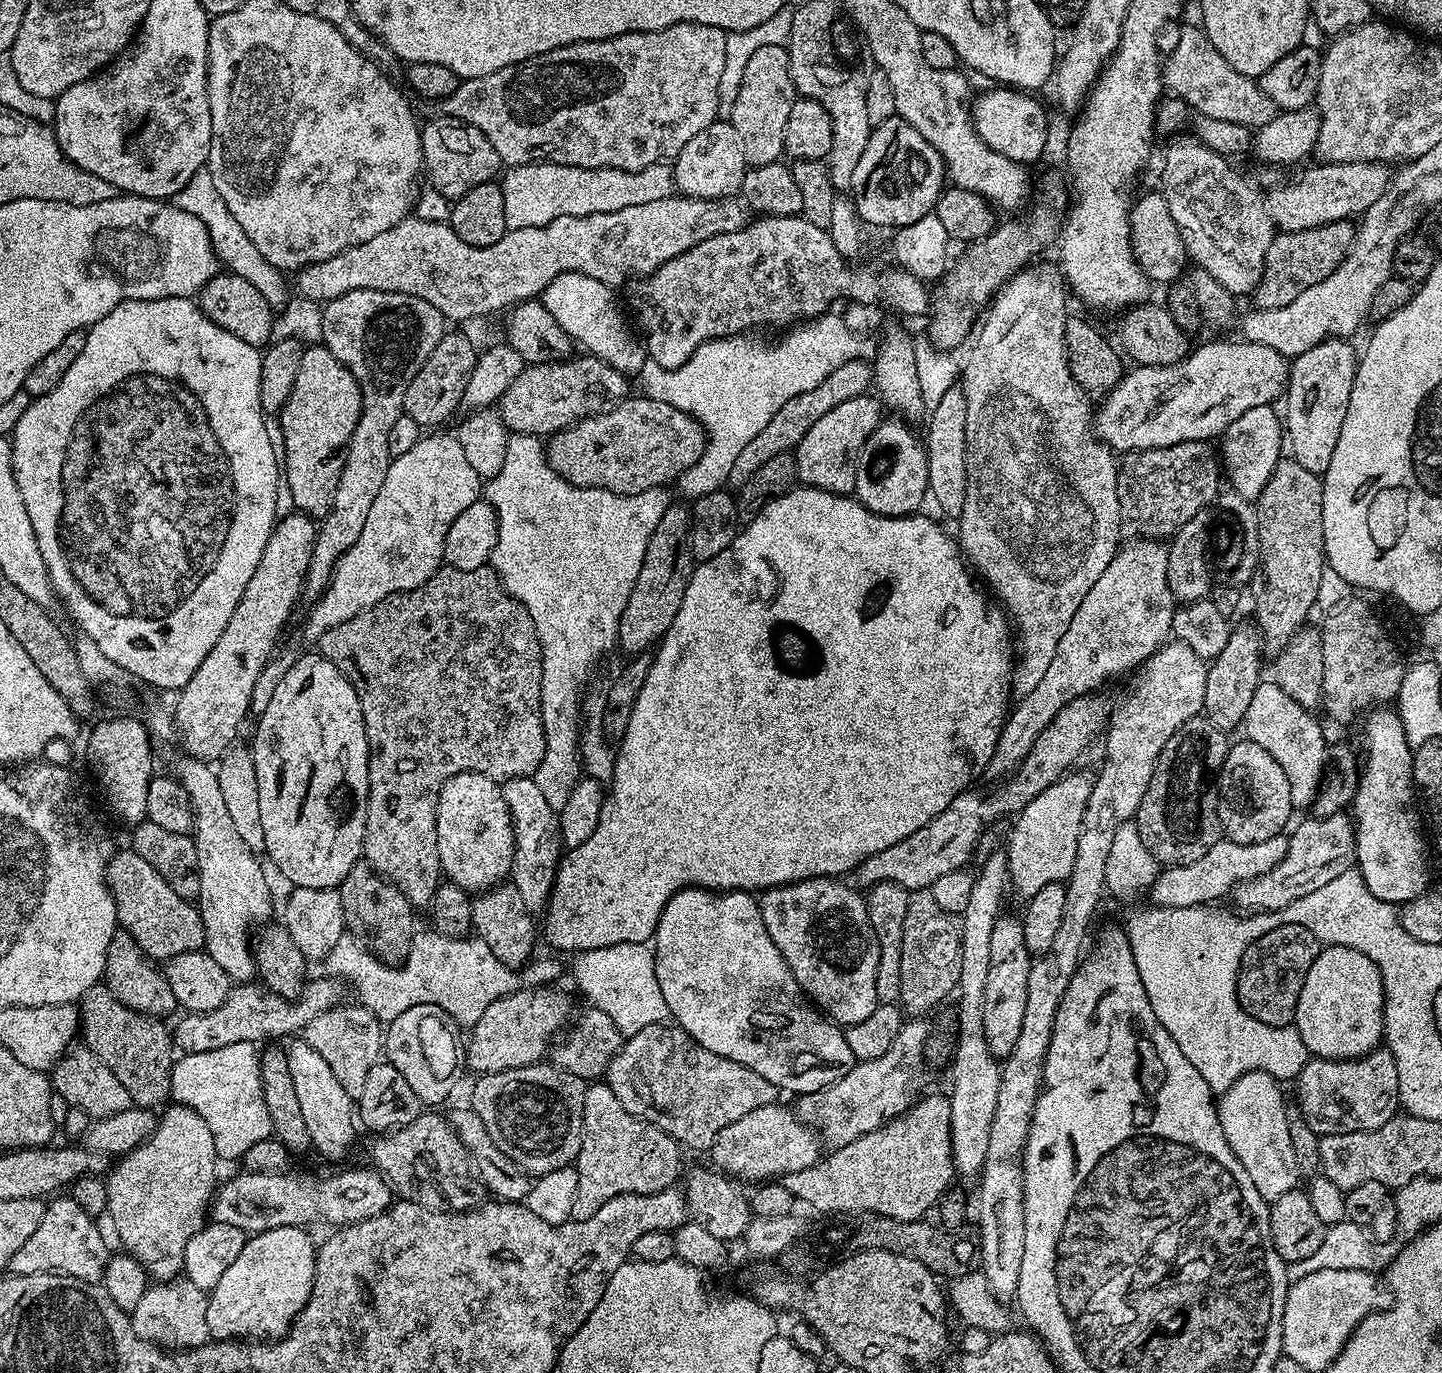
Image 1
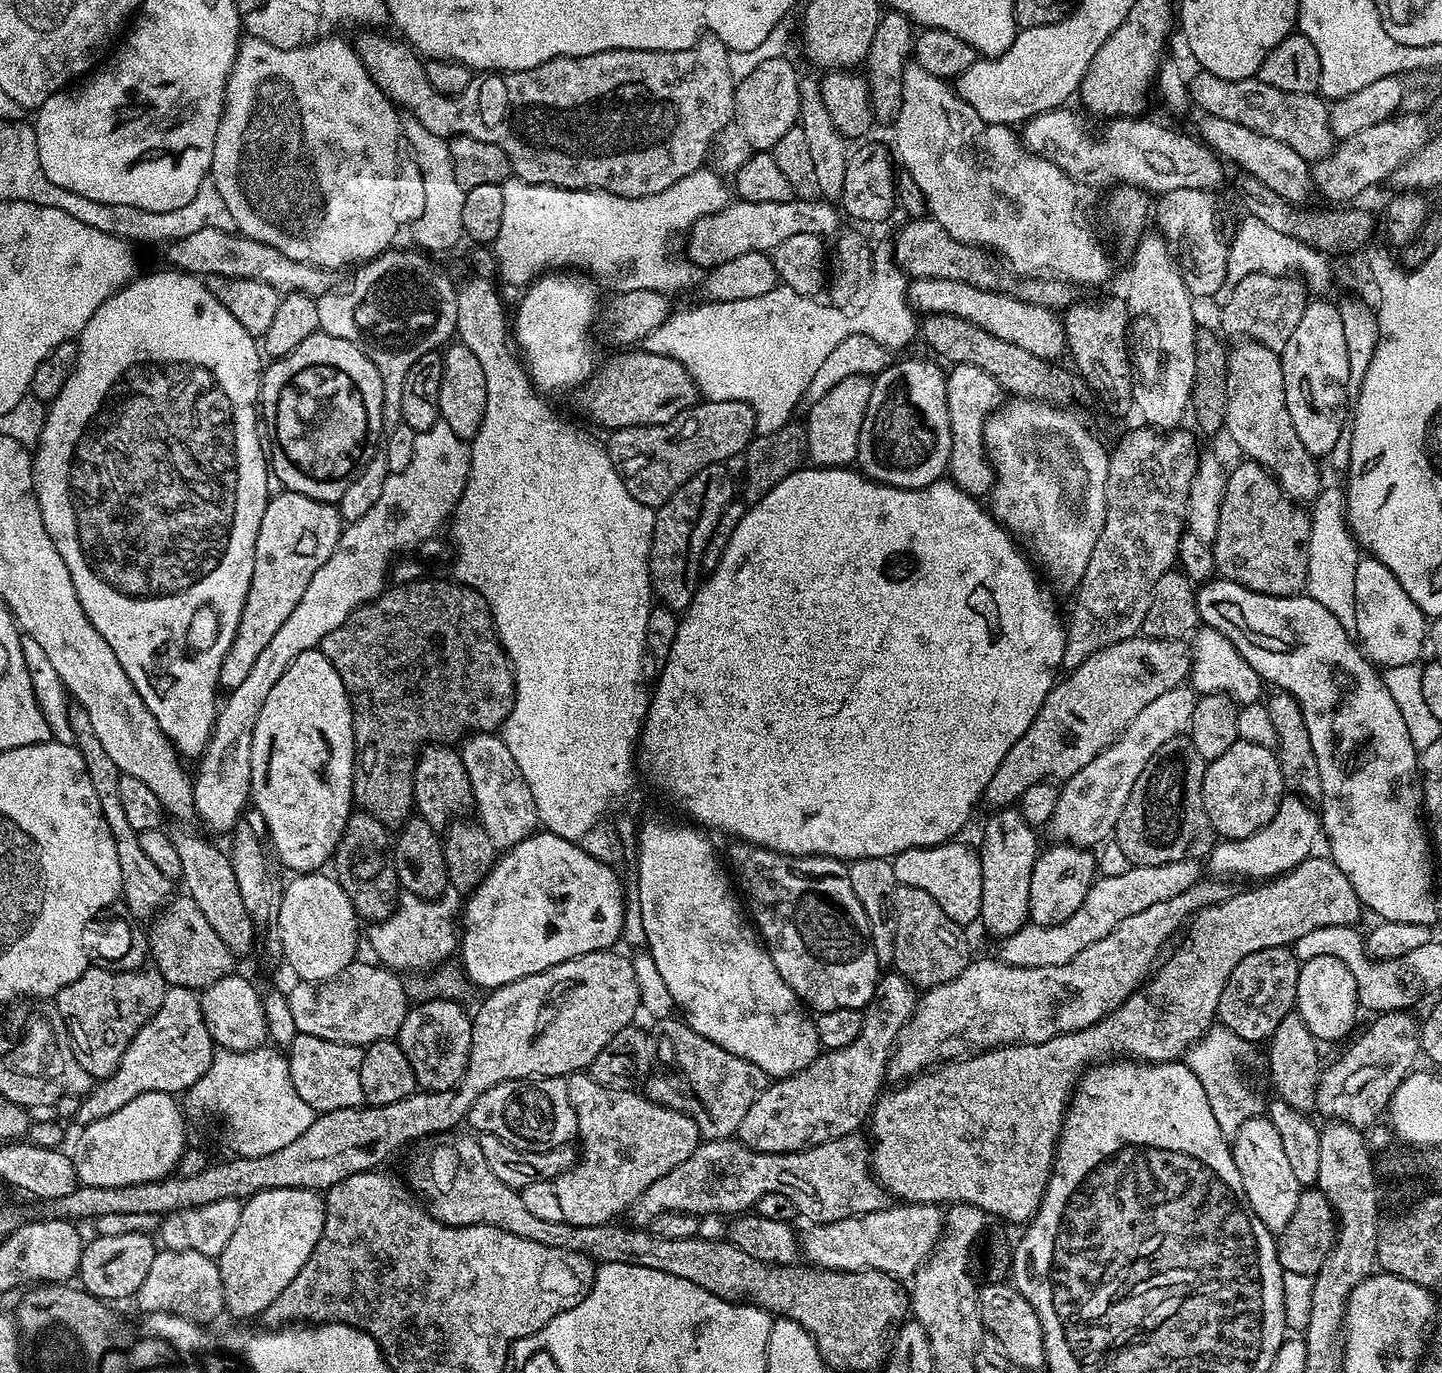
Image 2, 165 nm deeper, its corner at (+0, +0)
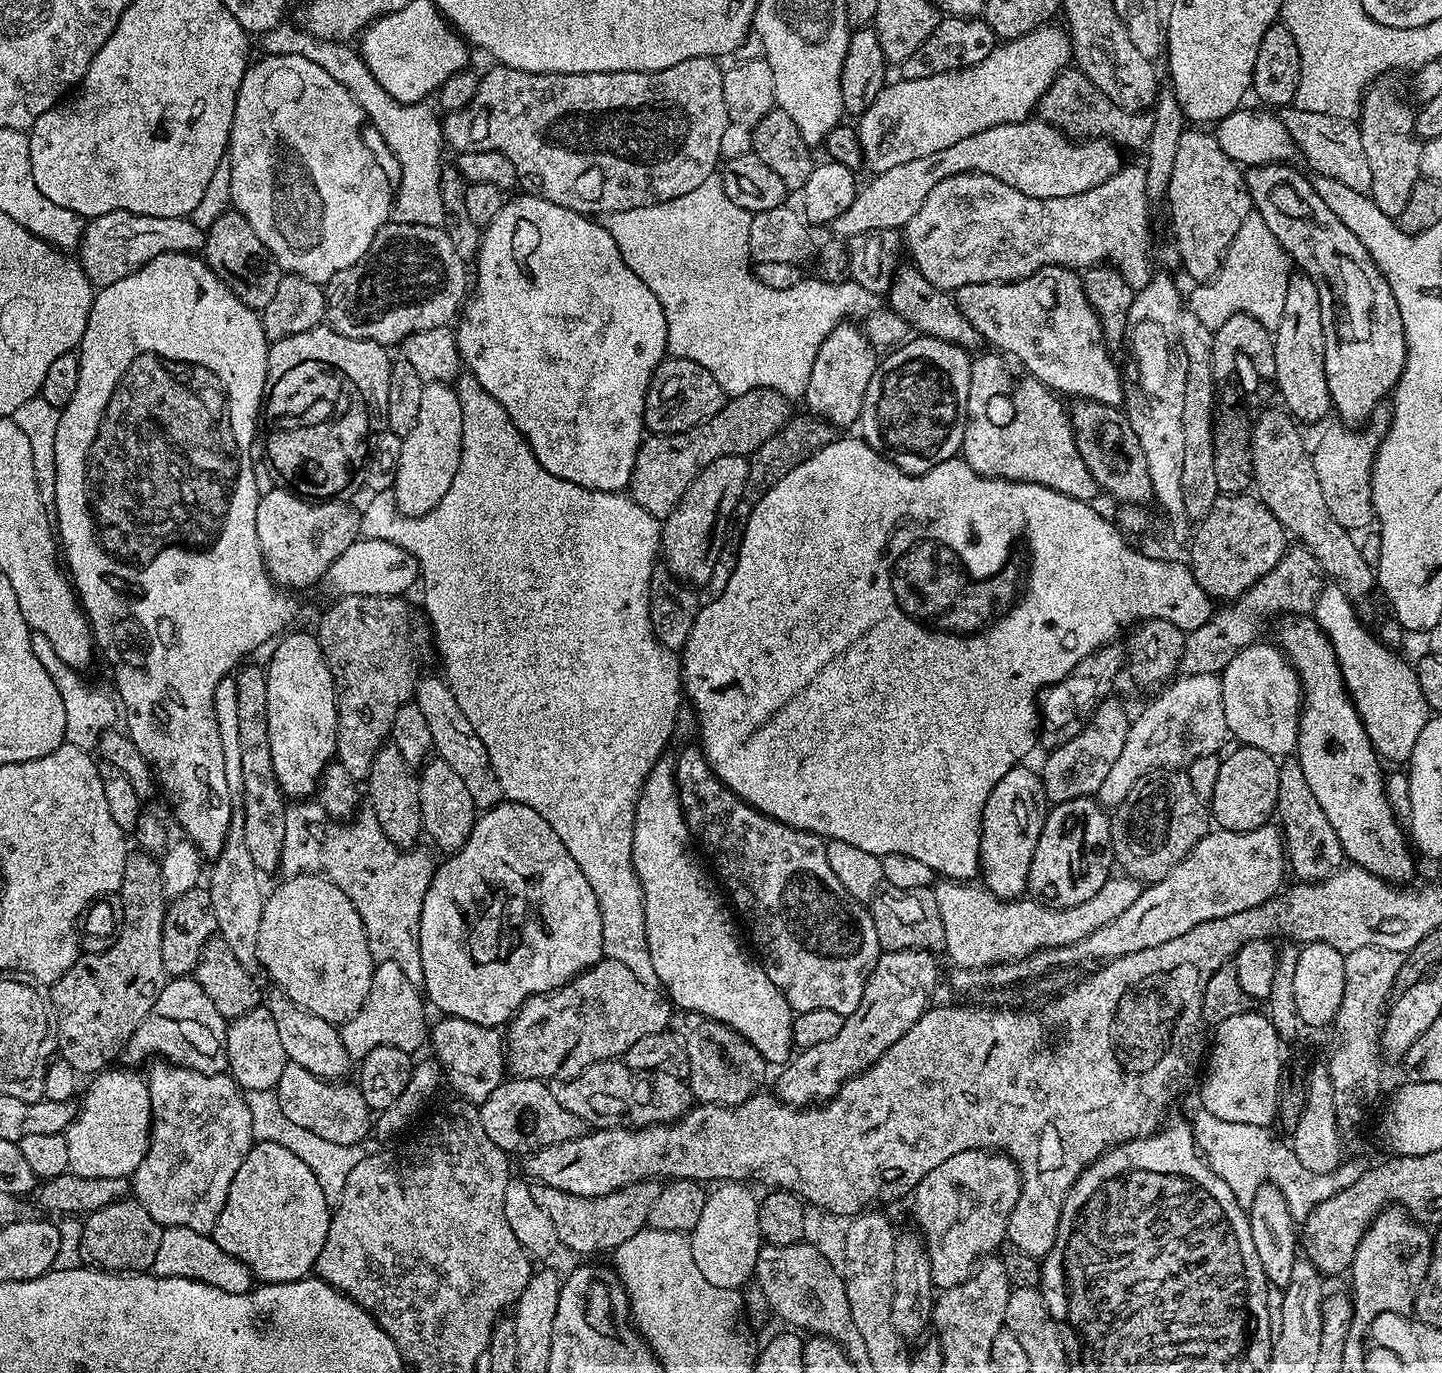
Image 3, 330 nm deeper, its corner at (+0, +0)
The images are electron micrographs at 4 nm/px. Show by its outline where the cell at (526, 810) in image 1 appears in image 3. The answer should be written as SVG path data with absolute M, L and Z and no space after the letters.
M439 675L427 676L416 682L414 703L422 710L422 718L426 718L426 726L430 726L435 755L445 760L462 777L462 782L466 782L466 790L470 790L470 798L474 798L477 809L494 807L505 799L505 794L494 774L494 766L490 762L490 754L482 738L474 734L474 726L470 726L466 714L462 714L456 695L447 683Z

